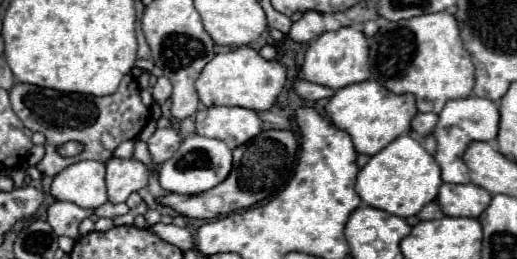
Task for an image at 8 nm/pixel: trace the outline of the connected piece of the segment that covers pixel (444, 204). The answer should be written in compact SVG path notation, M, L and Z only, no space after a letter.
M442 183L436 203L448 217L478 217L488 207L490 199L492 193L474 183L468 185Z

